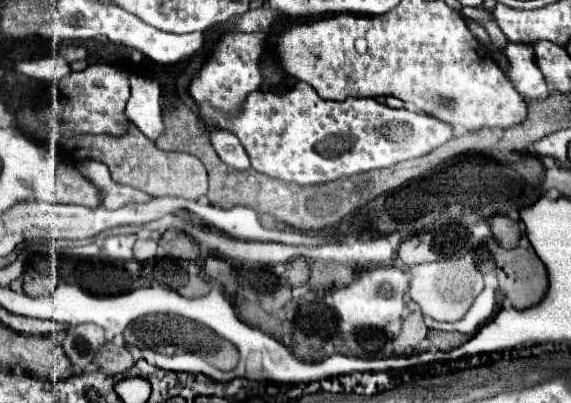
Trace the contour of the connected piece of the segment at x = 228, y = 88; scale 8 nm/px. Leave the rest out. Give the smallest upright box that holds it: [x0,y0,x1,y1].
[189,32,265,114]

